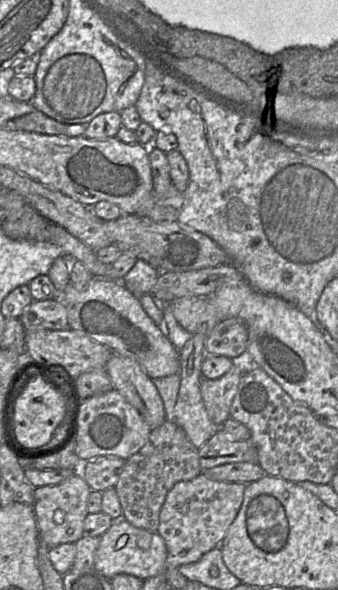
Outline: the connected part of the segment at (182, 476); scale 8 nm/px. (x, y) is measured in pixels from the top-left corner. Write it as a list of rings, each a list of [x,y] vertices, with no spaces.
[[[165,421],[164,424],[152,429],[143,447],[137,453],[126,459],[122,472],[114,487],[125,520],[137,528],[157,532],[160,510],[170,489],[176,483],[191,480],[201,473],[198,450],[191,443],[184,430],[175,421]]]

